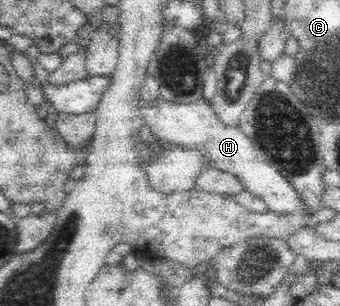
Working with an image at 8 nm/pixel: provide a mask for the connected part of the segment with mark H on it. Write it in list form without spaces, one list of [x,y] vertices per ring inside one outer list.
[[[203,97],[188,103],[157,98],[155,104],[143,104],[140,100],[139,109],[143,115],[143,125],[152,131],[160,144],[175,143],[204,149],[208,166],[239,176],[245,190],[261,198],[269,211],[278,215],[301,215],[311,218],[308,204],[293,187],[292,181],[276,165],[263,158],[260,150],[255,148],[251,139],[239,126],[224,125],[216,117],[211,104]]]

